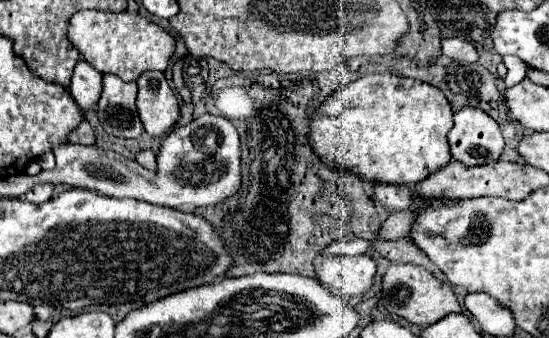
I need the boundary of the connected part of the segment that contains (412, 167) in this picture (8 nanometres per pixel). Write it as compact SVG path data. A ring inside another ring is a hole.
M369 74L335 90L313 116L311 144L325 164L337 164L343 170L357 170L365 180L387 184L417 184L433 170L451 162L447 134L453 128L453 110L445 94L431 84L401 78L395 74Z

